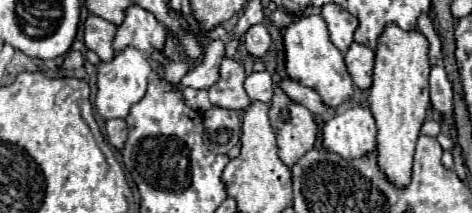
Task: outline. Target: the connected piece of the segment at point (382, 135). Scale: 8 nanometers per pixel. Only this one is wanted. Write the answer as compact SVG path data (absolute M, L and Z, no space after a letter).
M387 24L379 36L375 50L373 86L369 92L369 108L377 120L377 154L379 166L397 186L409 184L411 162L419 130L429 110L429 40L419 30L401 30Z

